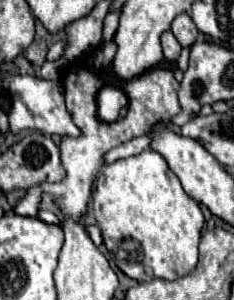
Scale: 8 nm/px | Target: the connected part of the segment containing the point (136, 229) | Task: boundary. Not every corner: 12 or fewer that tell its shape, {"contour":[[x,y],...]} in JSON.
{"contour":[[158,152],[104,164],[92,204],[126,276],[196,268],[204,216]]}

